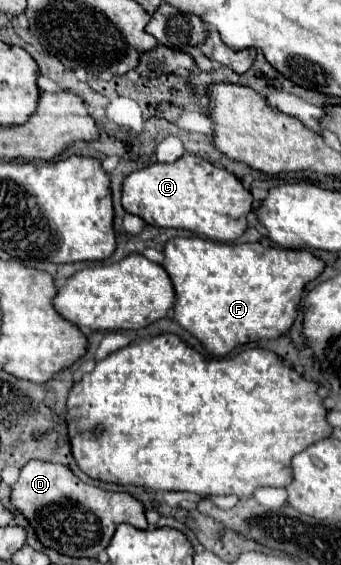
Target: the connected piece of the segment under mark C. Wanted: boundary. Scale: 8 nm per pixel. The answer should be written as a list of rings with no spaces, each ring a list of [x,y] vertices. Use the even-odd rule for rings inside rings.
[[[186,153],[174,163],[154,163],[130,173],[124,179],[124,187],[122,187],[122,207],[132,215],[142,217],[148,225],[174,227],[174,229],[182,227],[186,231],[208,237],[212,241],[228,243],[228,241],[236,241],[246,231],[248,227],[246,217],[252,211],[252,195],[234,173],[214,167],[208,161]]]

